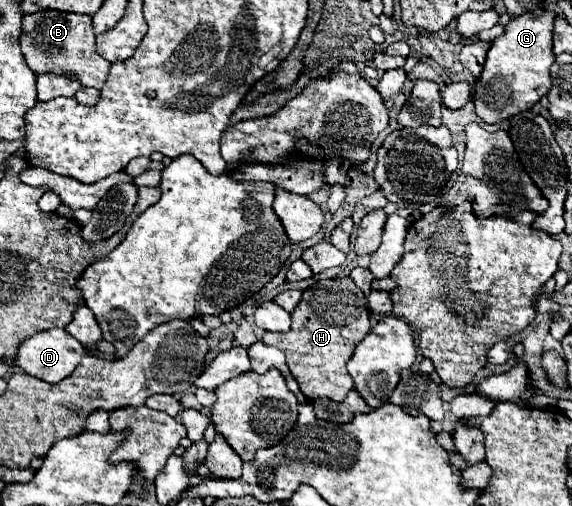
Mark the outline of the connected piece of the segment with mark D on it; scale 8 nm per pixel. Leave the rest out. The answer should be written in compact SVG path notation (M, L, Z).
M50 328L48 332L38 332L36 336L30 336L24 344L20 344L18 354L16 354L16 366L22 368L30 376L56 384L74 372L82 356L84 356L82 344L76 338L72 338L66 332L66 328Z

